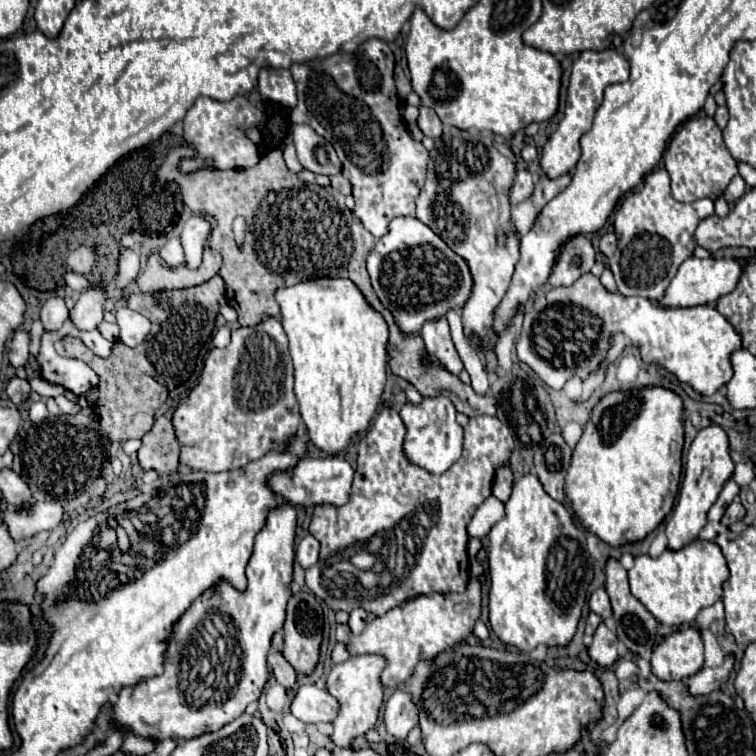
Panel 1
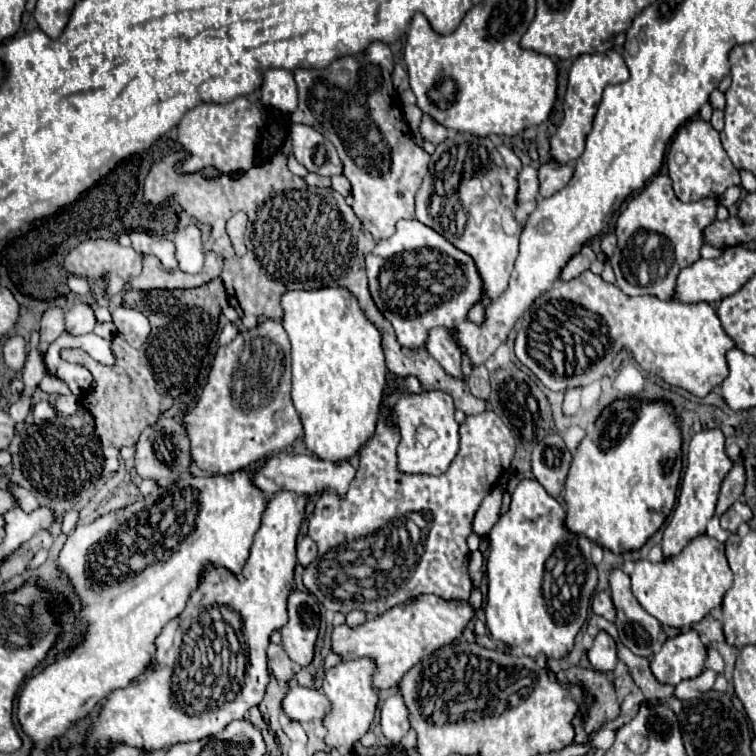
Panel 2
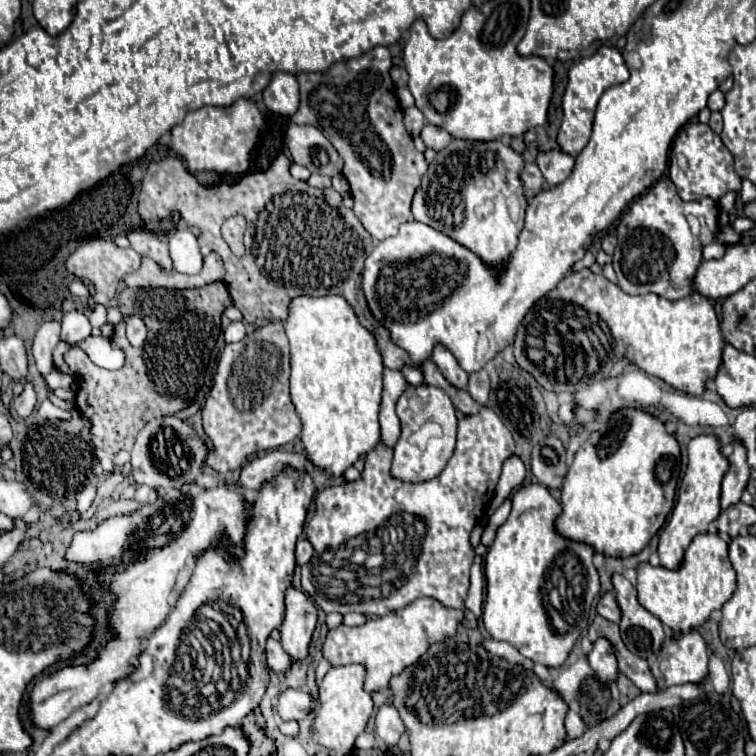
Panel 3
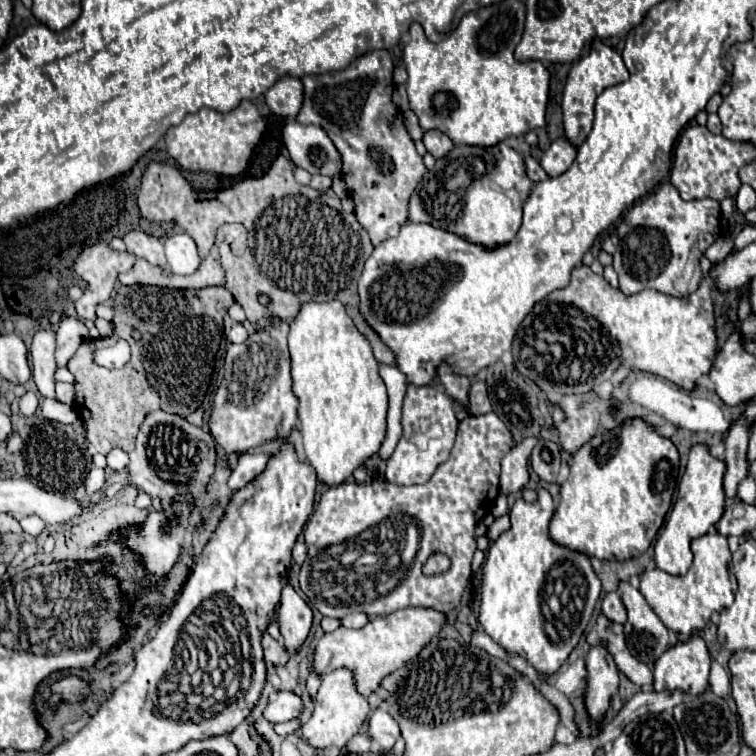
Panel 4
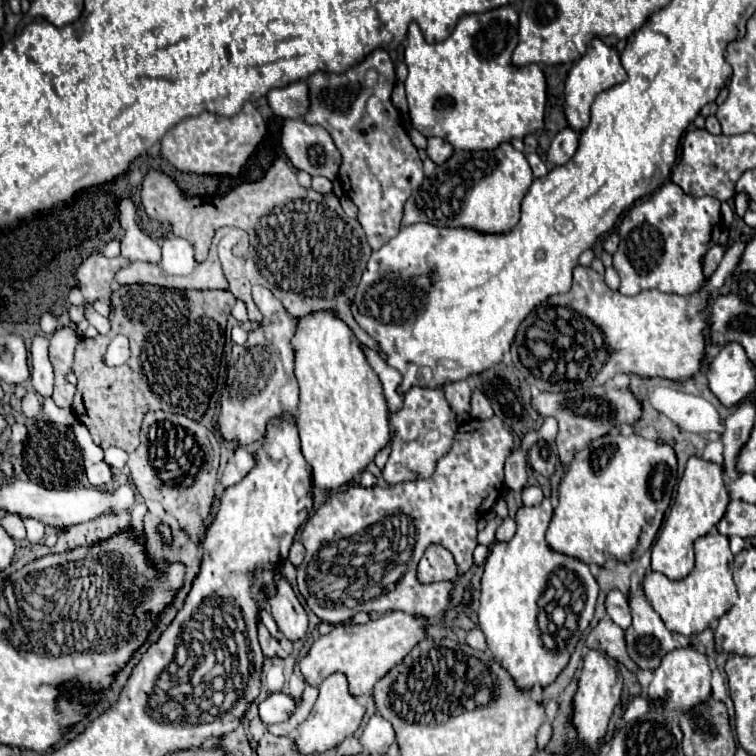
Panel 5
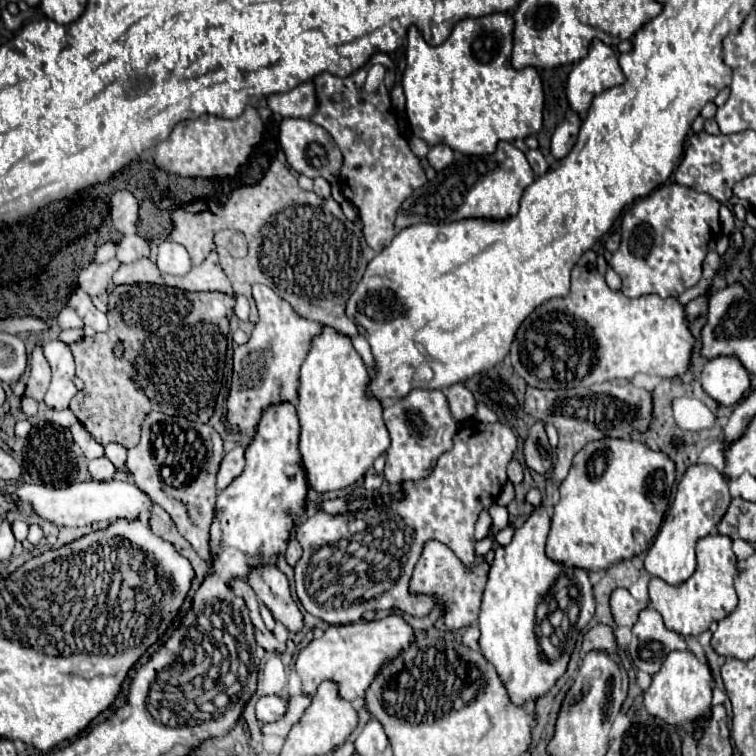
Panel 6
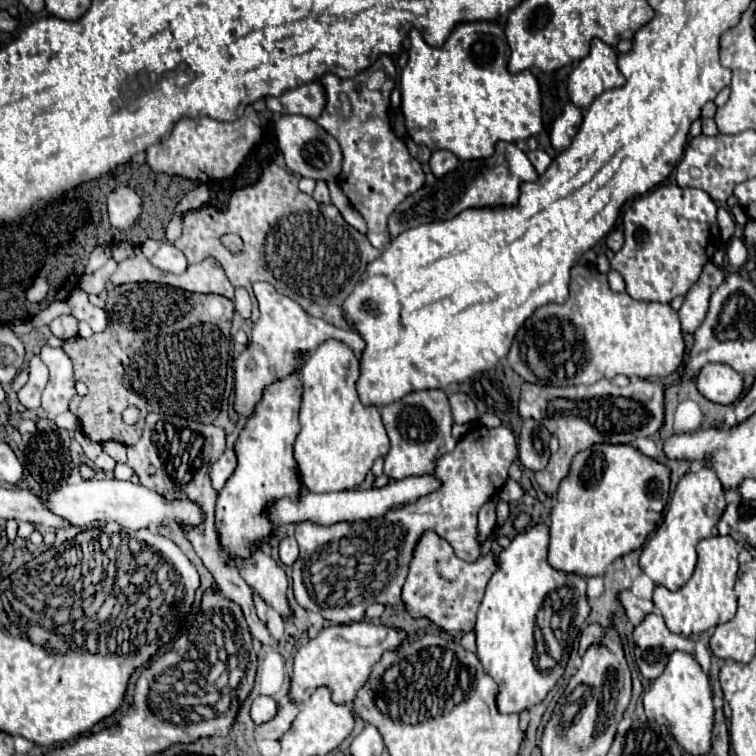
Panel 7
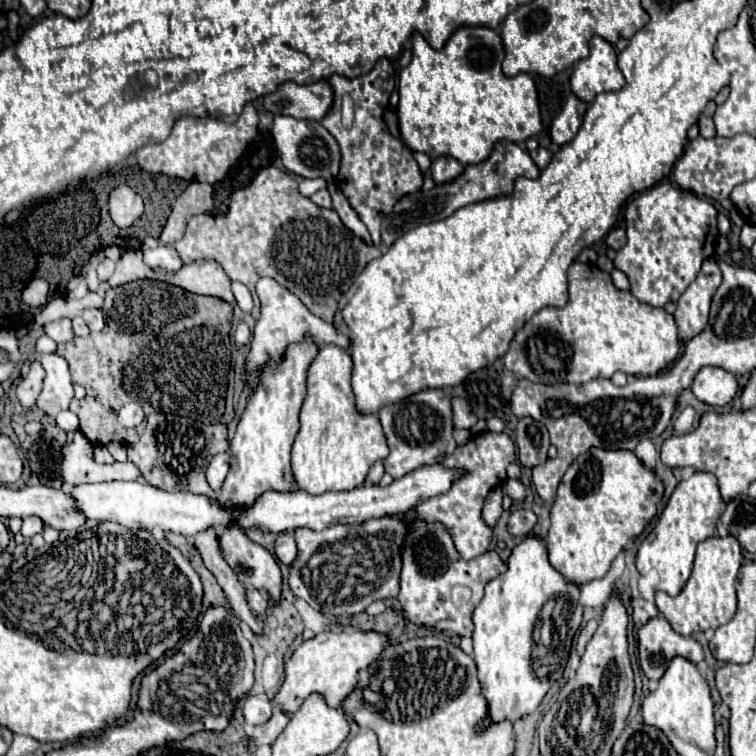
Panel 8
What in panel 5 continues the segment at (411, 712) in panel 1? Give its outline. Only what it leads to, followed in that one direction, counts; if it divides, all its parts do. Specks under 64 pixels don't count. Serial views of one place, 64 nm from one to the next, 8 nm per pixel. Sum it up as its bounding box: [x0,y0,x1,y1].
[360,714,396,752]

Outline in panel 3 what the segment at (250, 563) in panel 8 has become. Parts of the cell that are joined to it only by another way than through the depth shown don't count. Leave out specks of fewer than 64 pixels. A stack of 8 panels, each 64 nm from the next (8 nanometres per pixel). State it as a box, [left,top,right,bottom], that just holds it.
[280,586,318,660]

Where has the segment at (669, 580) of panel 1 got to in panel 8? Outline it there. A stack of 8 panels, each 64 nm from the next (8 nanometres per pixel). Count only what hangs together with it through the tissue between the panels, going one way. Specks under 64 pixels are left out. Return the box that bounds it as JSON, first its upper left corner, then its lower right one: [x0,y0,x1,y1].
[656,536,742,636]

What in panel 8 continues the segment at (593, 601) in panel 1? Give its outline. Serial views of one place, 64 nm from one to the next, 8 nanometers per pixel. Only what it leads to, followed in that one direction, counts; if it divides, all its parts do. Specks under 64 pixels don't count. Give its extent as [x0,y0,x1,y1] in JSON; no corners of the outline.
[632,598,658,628]

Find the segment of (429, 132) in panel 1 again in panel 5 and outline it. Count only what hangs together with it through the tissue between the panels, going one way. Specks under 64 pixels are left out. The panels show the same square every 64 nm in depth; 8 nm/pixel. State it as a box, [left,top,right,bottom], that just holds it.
[426,136,452,164]

